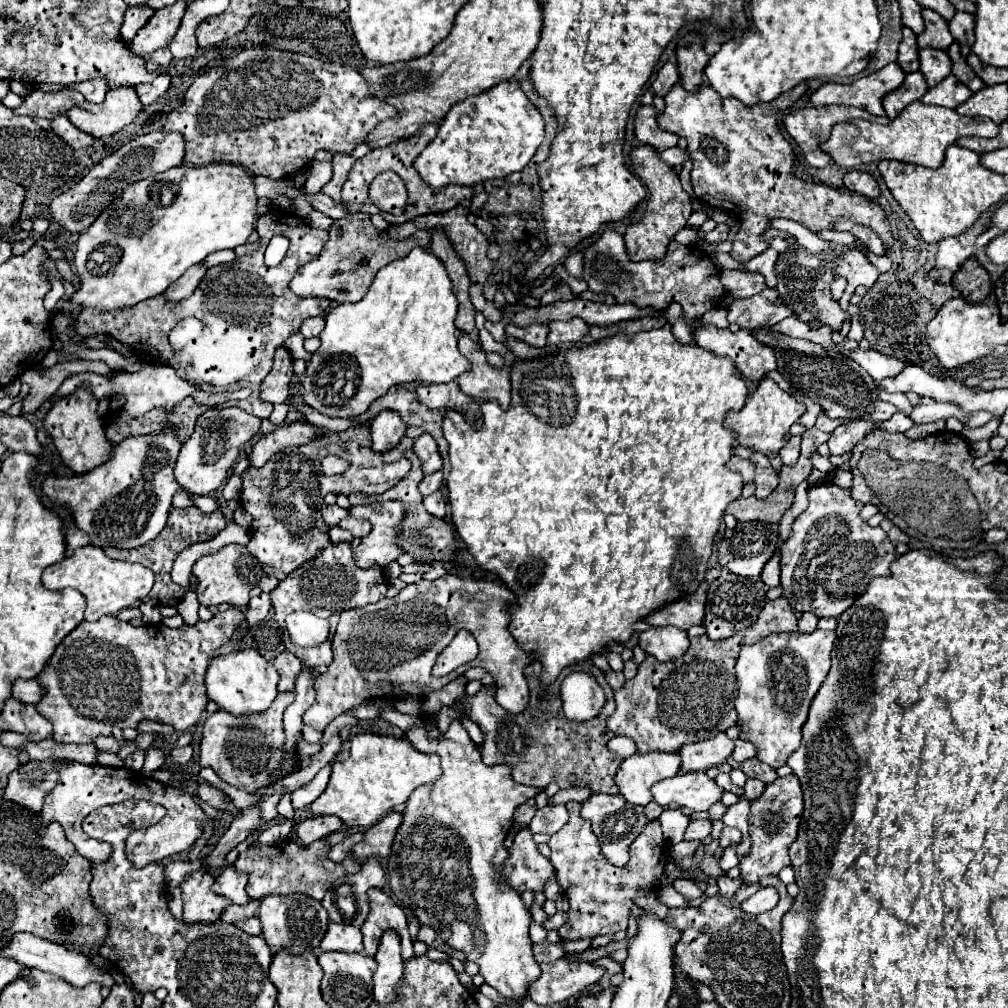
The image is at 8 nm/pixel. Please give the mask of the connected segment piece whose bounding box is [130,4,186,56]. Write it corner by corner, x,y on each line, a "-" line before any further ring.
172,4
168,8
162,8
160,12
154,12
146,28
140,30
130,42
130,50
136,56
150,56
160,48
166,48
180,26
184,10
186,4

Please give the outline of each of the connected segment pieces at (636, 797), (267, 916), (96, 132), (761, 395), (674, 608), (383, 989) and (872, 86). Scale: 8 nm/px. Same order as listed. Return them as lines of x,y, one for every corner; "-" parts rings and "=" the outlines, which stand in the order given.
674,752
634,754
622,762
614,780
624,800
628,800
630,804
646,806
648,802
652,802
650,786
668,776
678,774
678,770
680,770
680,756
=
292,894
292,896
266,896
262,898
262,906
258,910
258,918
262,922
262,936
266,944
270,946
272,954
280,950
288,950
290,954
300,954
306,950
318,950
320,940
326,934
328,928
328,912
310,896
304,894
=
116,88
106,94
106,100
102,104
84,102
72,108
68,112
68,118
78,130
94,138
104,138
128,126
140,114
140,110
142,102
138,100
134,88
=
764,378
760,380
758,390
748,396
746,404
738,412
730,412
730,416
724,422
724,428
732,430
736,434
736,442
750,448
752,452
762,452
766,456
778,454
780,448
790,438
790,426
798,422
798,418
804,414
806,406
802,402
796,402
788,392
784,392
774,380
=
704,582
692,596
668,604
658,612
652,612
646,622
650,626
676,626
680,630
688,630
690,626
698,626
704,620
704,604
706,604
708,584
=
392,930
384,932
374,958
378,962
378,968
372,976
372,984
374,984
372,992
376,1004
386,1006
396,996
394,986
400,982
400,974
404,970
404,960
400,956
400,938
396,932
=
892,62
884,66
882,70
864,76
852,84
836,84
828,82
820,86
812,94
812,104
814,106
824,106
824,104
844,104
844,106
856,106
864,108
874,116
886,116
882,100
886,94
898,90
904,82
906,74
904,70

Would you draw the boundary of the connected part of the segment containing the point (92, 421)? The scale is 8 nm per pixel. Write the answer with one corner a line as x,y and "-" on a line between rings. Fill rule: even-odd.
78,388
72,396
58,400
50,408
44,424
48,424
48,434
52,436
52,442
60,452
64,464
76,474
86,474
112,456
112,444
108,442
104,424
98,416
98,400
88,388

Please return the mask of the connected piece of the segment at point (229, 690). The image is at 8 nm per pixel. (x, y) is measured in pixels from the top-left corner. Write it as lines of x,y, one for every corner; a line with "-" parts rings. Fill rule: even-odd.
238,650
226,656
218,656
210,662
206,670
206,694
214,700
222,710
238,716
264,712
276,698
278,690
278,672
264,656
256,650

